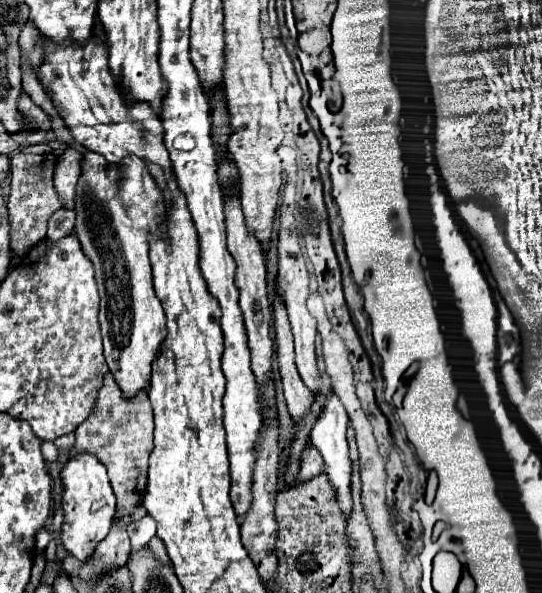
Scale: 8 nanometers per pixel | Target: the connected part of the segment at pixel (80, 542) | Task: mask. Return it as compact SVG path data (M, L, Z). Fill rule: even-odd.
M89 453L77 455L75 459L67 461L65 469L61 473L61 479L63 479L63 487L65 487L65 491L63 491L65 519L63 519L63 529L61 529L61 543L79 561L85 561L85 559L89 559L93 555L95 545L109 531L109 525L111 525L113 515L115 515L115 495L111 491L105 467ZM101 499L105 499L105 507L101 507L99 511L93 513L91 505L95 501L101 501Z

